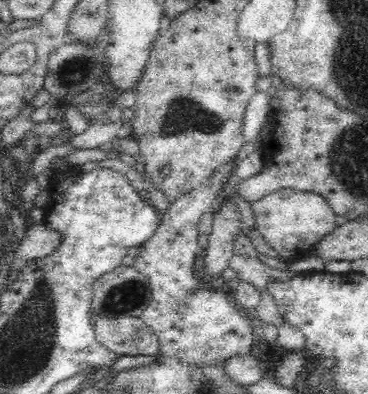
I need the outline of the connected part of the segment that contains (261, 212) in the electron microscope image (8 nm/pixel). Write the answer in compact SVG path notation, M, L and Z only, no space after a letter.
M278 189L258 201L251 202L251 209L255 217L255 229L286 262L305 257L314 244L337 227L336 214L331 210L331 206L319 193L310 191Z

